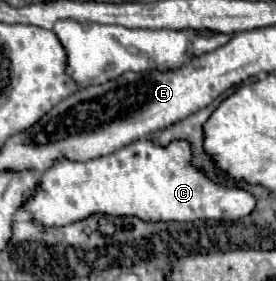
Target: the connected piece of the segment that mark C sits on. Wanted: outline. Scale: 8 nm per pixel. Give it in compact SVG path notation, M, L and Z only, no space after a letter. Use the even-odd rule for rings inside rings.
M140 139L86 163L68 159L54 163L42 173L42 183L24 209L32 211L36 221L54 227L80 221L92 213L112 217L130 215L144 221L238 219L250 215L256 209L256 201L238 185L224 187L192 169L190 145L186 141L160 147L150 139Z

